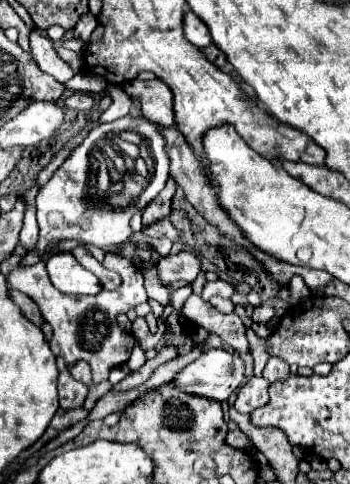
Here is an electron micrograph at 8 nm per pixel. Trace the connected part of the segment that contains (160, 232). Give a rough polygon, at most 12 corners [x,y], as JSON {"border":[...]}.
{"border":[[163,218],[143,230],[151,238],[183,240],[183,234]]}

